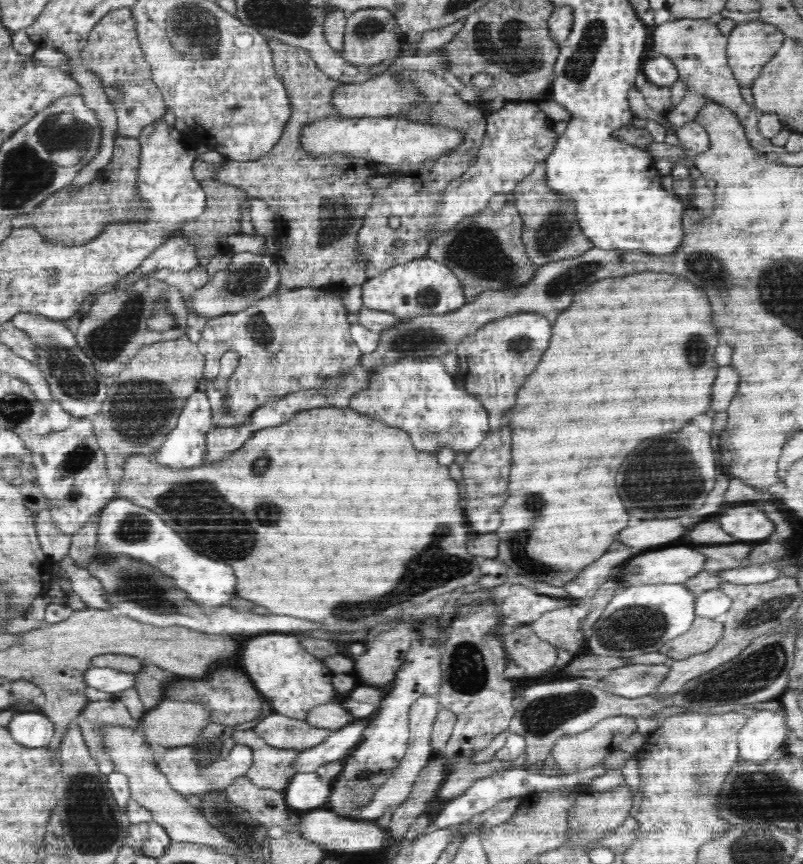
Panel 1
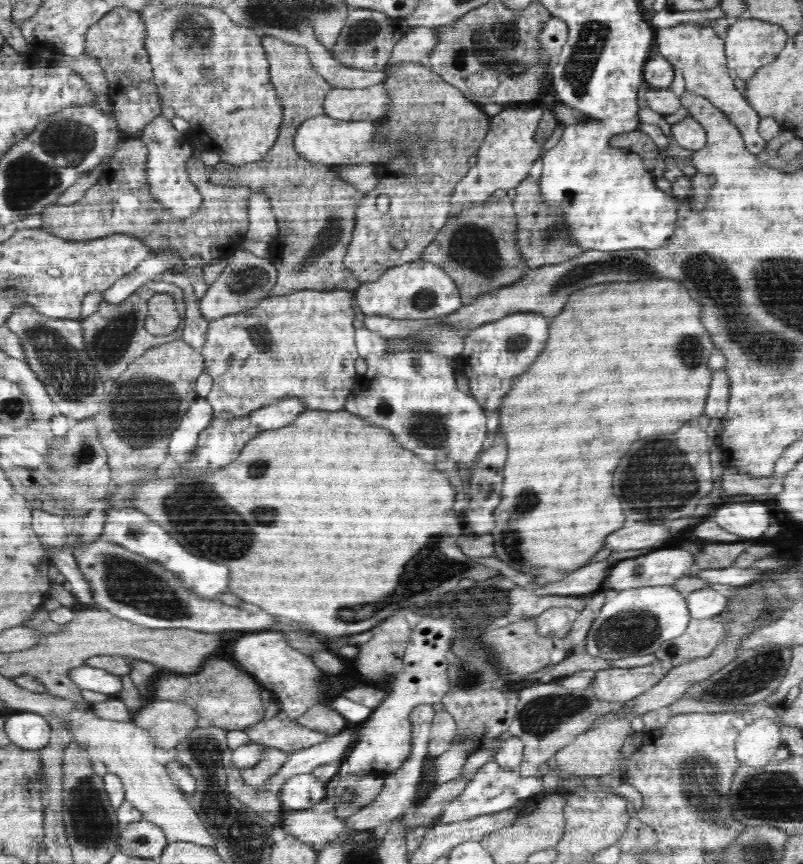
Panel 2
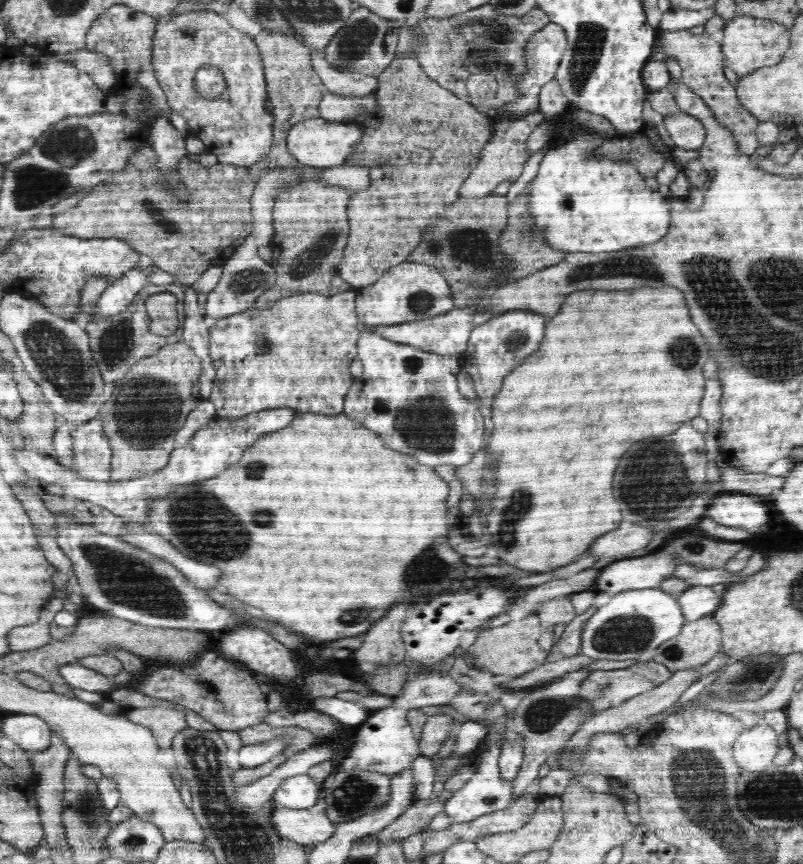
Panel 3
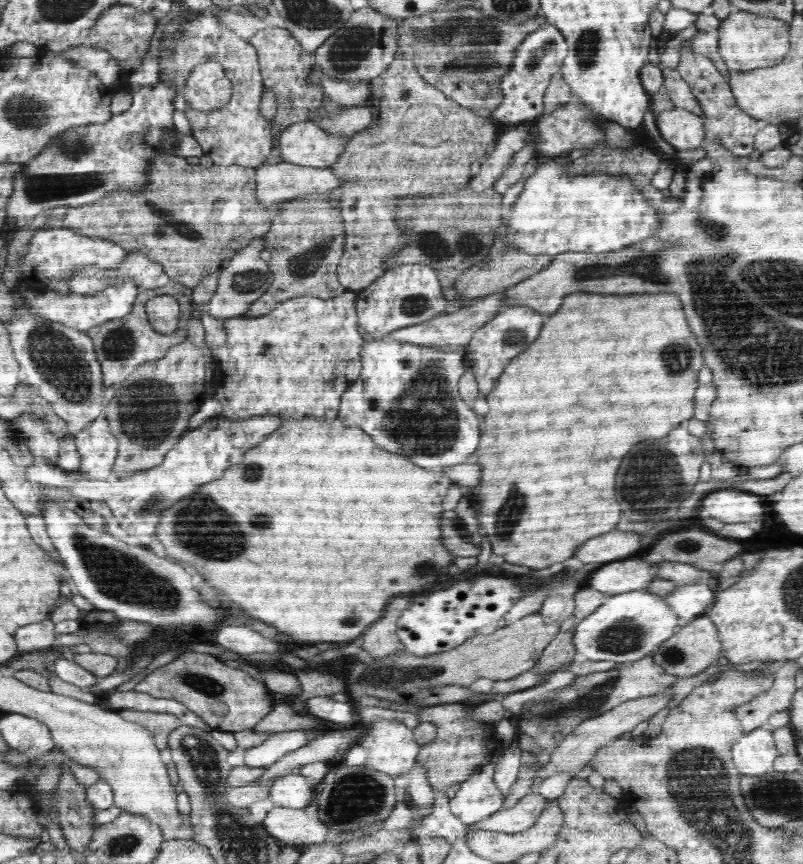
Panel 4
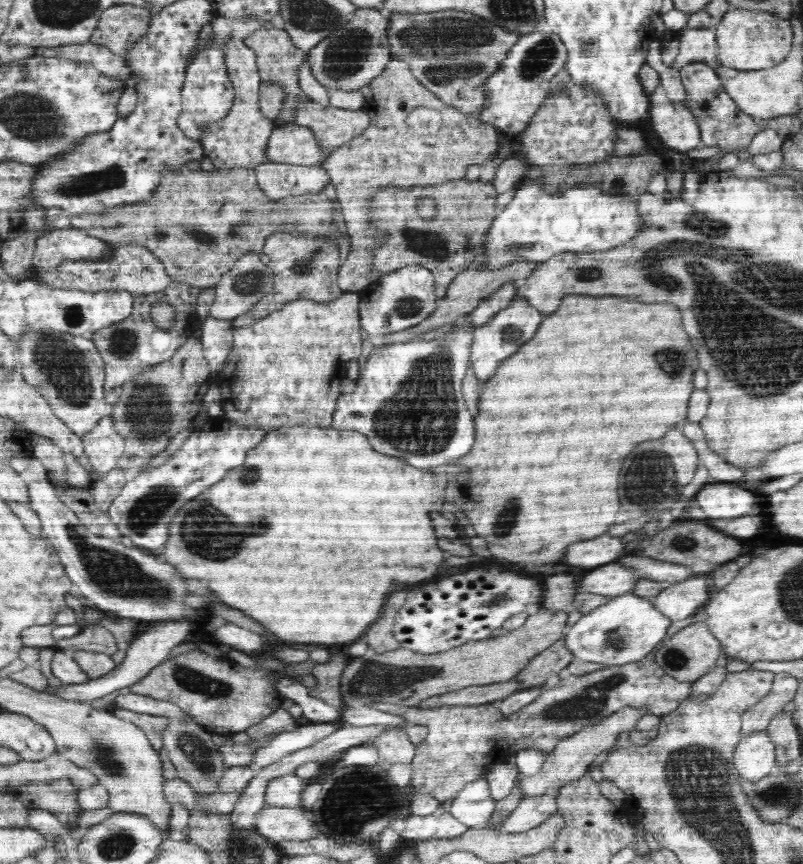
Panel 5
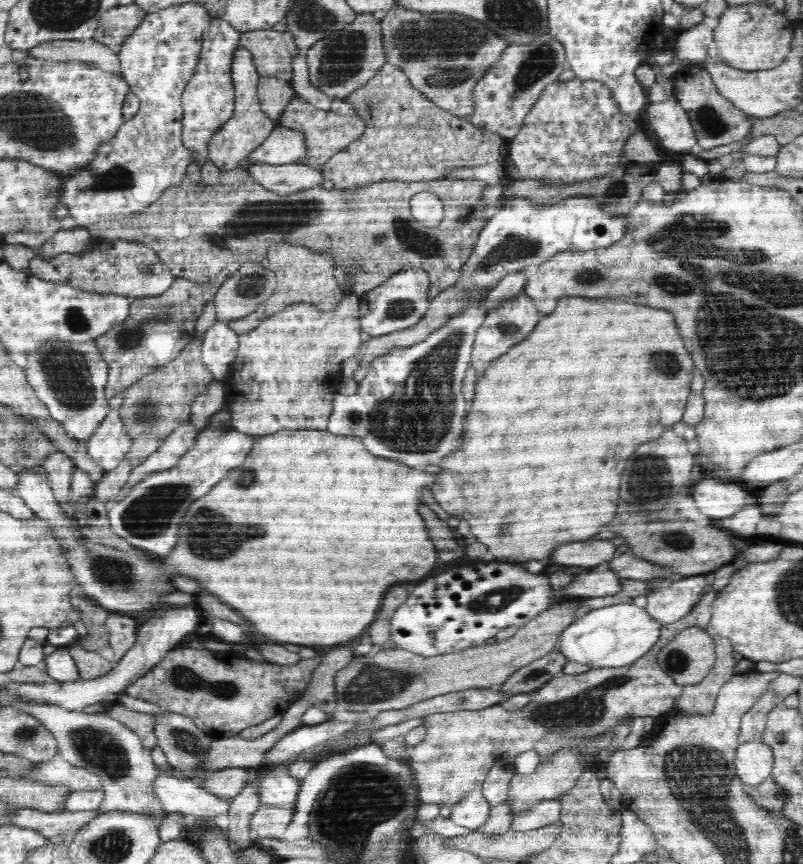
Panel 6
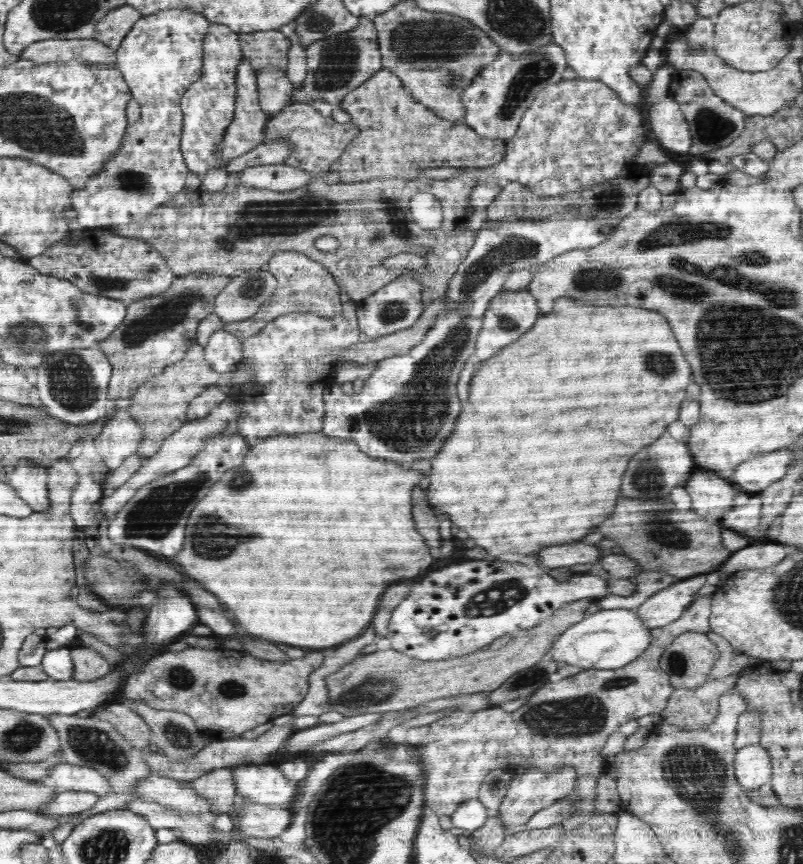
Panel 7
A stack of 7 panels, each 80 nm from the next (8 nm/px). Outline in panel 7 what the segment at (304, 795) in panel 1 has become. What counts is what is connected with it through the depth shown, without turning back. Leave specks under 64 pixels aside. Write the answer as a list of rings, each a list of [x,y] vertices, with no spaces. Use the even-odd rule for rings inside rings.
[[[236,765],[232,778],[237,794],[252,804],[286,806],[298,799],[300,782],[288,780],[273,765]]]

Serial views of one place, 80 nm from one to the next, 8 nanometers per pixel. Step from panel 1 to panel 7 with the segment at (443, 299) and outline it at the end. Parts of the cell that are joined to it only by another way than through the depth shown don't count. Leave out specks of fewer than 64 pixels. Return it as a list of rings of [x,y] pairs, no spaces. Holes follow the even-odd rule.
[[[409,273],[403,278],[386,284],[384,288],[377,290],[374,294],[370,294],[368,298],[360,302],[357,312],[360,332],[364,332],[369,340],[374,340],[414,325],[425,309],[422,301],[422,290],[422,282],[419,282],[413,273]]]

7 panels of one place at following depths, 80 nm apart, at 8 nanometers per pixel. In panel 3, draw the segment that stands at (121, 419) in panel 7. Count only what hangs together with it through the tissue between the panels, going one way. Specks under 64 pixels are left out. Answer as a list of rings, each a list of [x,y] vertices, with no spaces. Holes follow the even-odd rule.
[[[92,418],[73,425],[74,462],[68,466],[78,478],[98,482],[111,480],[112,445],[104,436],[100,419]]]

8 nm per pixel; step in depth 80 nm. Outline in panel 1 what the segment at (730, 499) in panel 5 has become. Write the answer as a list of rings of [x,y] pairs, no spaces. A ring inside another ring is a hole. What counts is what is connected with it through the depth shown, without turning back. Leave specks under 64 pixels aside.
[[[740,506],[724,510],[718,516],[718,522],[734,538],[748,542],[764,540],[774,532],[774,524],[762,510],[756,510],[756,506]]]

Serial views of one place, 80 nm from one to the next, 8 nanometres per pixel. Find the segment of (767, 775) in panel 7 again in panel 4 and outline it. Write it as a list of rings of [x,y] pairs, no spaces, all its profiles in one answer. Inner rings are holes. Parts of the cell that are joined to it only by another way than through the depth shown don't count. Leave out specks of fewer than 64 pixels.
[[[757,728],[744,733],[732,747],[734,762],[740,774],[760,776],[772,770],[778,751],[772,729]]]

